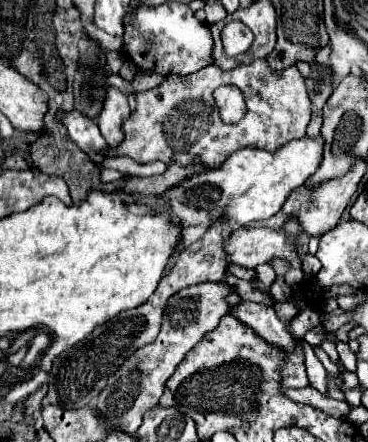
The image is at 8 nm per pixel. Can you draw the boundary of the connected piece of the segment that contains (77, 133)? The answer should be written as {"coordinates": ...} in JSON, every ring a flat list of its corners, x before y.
{"coordinates":[[70,110,66,118,62,118,62,124,68,130,68,136,78,144,82,152,88,152,90,160,94,164,102,162,102,150,106,148,106,140,102,138,98,124,90,122,84,114,78,114,78,110]]}

